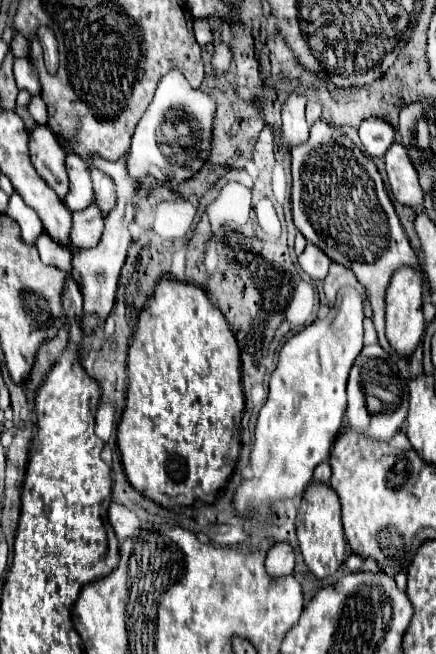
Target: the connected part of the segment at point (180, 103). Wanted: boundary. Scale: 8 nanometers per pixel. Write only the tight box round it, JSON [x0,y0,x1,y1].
[127,70,217,182]

